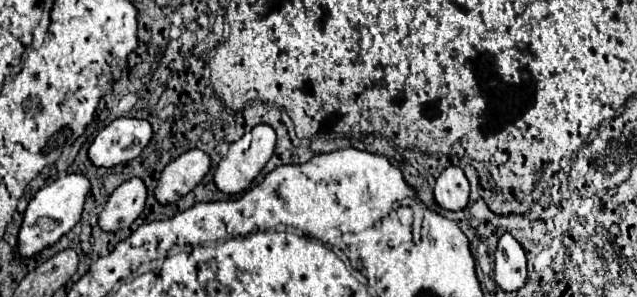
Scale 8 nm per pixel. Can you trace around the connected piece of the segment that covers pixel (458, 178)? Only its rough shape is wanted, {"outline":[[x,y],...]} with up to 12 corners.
{"outline":[[447,167],[435,183],[435,201],[461,211],[469,183],[459,167]]}

